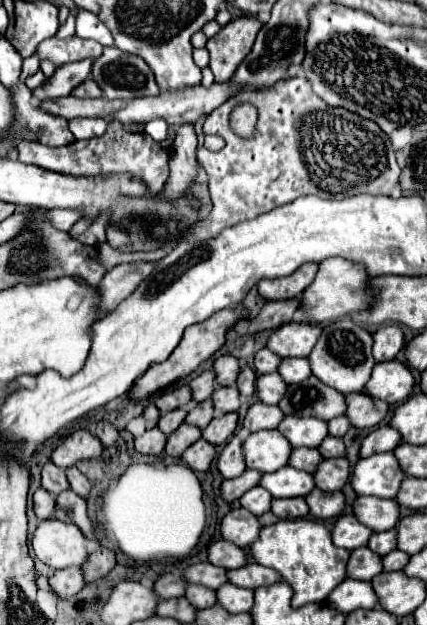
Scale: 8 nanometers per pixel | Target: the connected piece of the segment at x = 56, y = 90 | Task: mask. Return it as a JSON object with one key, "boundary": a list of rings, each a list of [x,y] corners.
{"boundary":[[[85,59],[85,61],[77,61],[77,63],[65,63],[61,67],[55,69],[55,73],[43,81],[43,85],[39,85],[37,89],[33,89],[33,97],[43,103],[47,99],[59,99],[59,97],[67,97],[71,93],[73,87],[77,87],[77,83],[83,83],[89,77],[93,59]]]}

